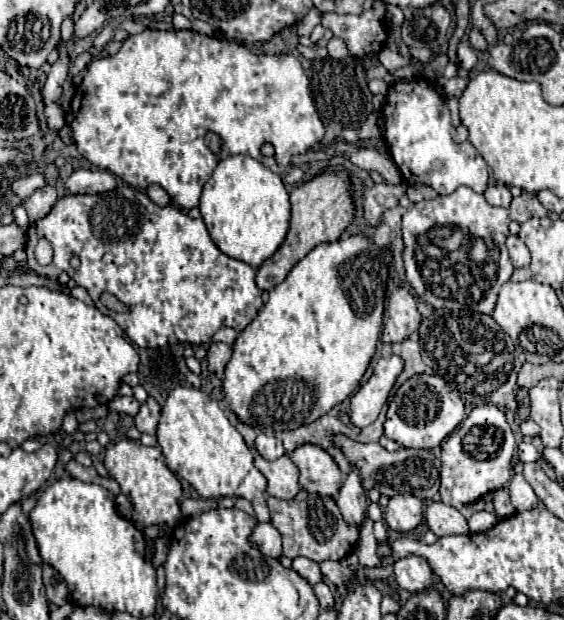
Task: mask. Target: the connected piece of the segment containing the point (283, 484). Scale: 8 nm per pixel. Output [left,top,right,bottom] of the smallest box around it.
[254,454,300,500]

